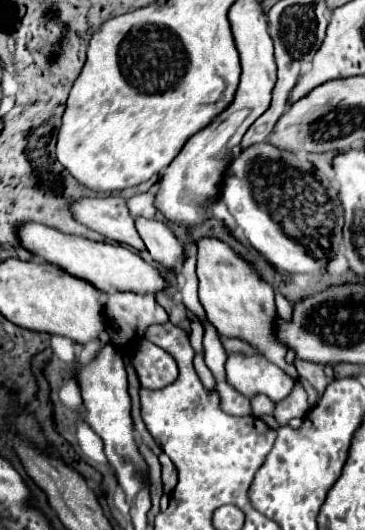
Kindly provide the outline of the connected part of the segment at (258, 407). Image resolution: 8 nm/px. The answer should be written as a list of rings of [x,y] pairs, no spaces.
[[[255,394],[251,396],[251,412],[255,416],[265,416],[265,414],[271,414],[271,408],[273,408],[273,400],[263,396],[263,394]]]

